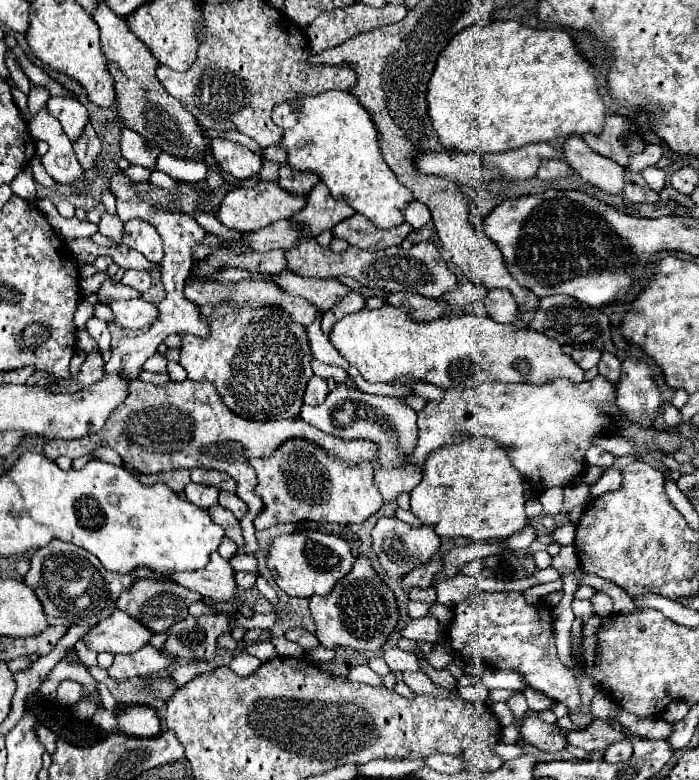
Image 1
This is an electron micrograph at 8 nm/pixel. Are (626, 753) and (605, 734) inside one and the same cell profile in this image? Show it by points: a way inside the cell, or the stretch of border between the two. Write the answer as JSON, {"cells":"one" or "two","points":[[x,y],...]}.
{"cells":"two","points":[[605,752],[606,749],[610,748],[610,745],[617,744],[618,741],[623,741],[627,739]]}

